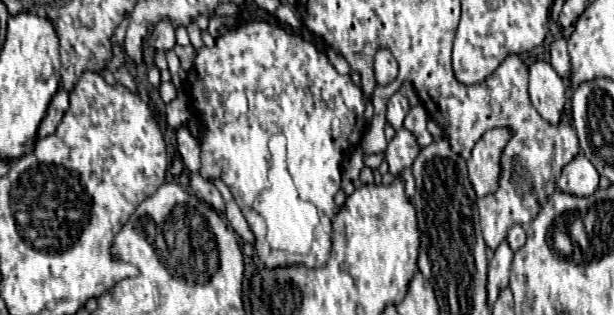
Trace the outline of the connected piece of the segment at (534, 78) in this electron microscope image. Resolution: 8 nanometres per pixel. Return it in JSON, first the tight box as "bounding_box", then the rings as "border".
{"bounding_box":[529,60,567,124],"border":[[[539,60],[529,66],[529,96],[531,104],[545,120],[551,124],[561,120],[567,104],[565,86],[549,62]]]}

